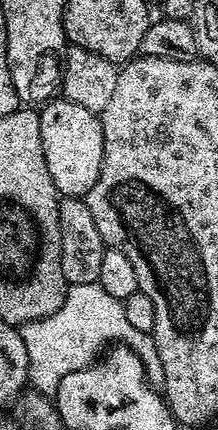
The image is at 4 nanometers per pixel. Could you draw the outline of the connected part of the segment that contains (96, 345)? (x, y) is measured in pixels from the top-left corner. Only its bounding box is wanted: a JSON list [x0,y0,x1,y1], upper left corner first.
[21,285,163,396]

